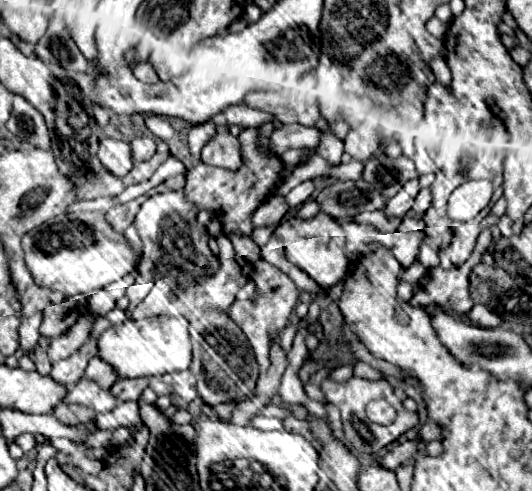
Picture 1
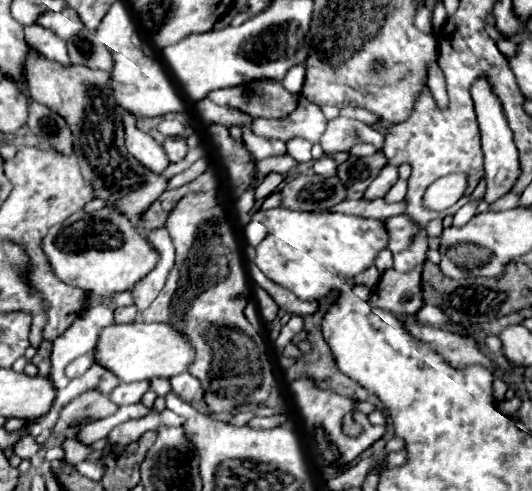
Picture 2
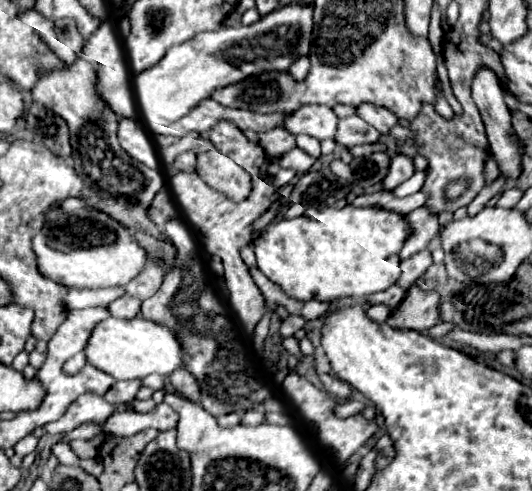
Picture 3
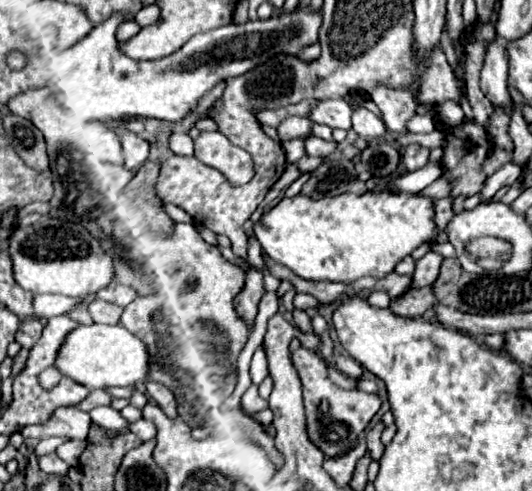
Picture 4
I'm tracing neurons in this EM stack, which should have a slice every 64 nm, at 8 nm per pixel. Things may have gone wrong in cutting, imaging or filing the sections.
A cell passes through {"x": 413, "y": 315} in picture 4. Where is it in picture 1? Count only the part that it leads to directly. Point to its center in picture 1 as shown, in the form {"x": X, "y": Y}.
{"x": 440, "y": 289}

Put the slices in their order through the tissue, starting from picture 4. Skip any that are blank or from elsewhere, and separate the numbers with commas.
4, 3, 2, 1

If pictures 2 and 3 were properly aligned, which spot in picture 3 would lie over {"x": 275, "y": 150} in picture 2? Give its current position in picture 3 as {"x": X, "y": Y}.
{"x": 288, "y": 149}

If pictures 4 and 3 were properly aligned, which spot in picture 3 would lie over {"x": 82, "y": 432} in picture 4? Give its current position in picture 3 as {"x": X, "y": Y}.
{"x": 100, "y": 424}

